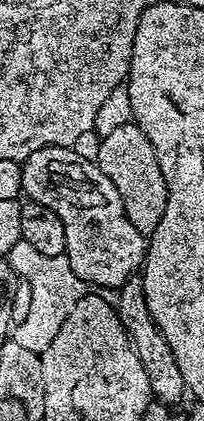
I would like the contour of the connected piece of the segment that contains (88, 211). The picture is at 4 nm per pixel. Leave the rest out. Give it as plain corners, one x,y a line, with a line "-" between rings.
89,190
89,194
61,194
61,198
57,198
57,194
49,194
49,202
57,202
57,211
54,213
58,216
60,223
63,224
63,230
69,230
69,234
64,234
65,255
73,273
75,273
80,280
85,282
86,285
95,288
101,288
97,286
105,286
111,288
111,290
118,289
144,265
145,247
147,245
146,237
128,220
123,204
120,204
120,206
109,206
109,202
105,202
105,198
101,198
101,194
93,194
93,190

